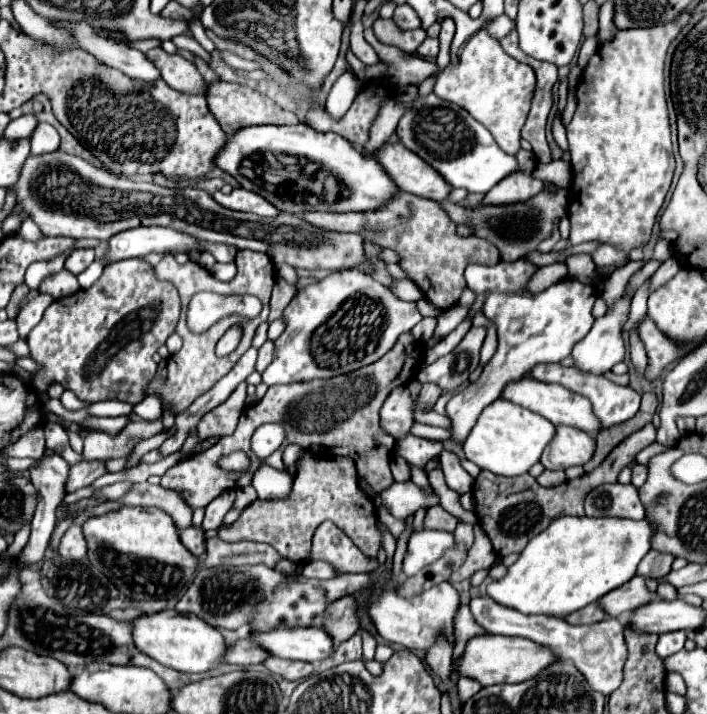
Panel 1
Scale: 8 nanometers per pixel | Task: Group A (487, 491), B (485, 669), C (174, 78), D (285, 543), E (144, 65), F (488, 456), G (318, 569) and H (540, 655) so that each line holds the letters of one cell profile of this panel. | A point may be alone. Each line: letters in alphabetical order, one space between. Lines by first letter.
A
B H
C
D
E
F
G

